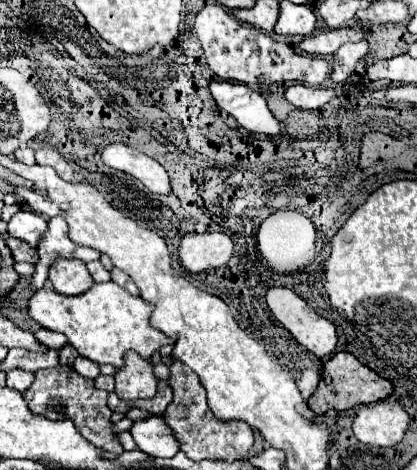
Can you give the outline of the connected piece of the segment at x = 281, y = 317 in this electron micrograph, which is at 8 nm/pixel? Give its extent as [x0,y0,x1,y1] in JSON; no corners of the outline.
[266,287,336,357]

